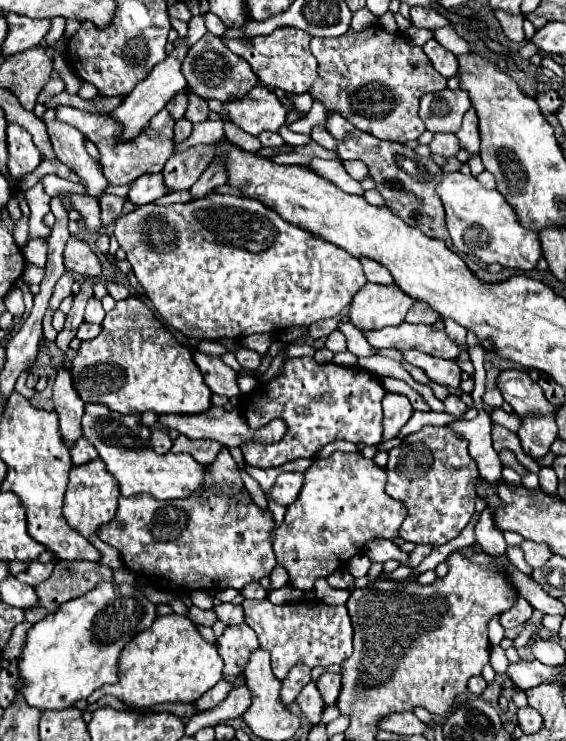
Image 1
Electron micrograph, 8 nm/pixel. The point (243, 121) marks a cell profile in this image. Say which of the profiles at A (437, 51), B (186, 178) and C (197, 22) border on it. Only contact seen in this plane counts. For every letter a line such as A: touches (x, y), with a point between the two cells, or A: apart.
A: apart
B: apart
C: apart

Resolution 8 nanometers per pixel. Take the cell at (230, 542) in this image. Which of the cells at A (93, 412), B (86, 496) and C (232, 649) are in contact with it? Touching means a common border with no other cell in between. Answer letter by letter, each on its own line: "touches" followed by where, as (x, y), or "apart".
A: touches (169, 499)
B: touches (111, 519)
C: apart

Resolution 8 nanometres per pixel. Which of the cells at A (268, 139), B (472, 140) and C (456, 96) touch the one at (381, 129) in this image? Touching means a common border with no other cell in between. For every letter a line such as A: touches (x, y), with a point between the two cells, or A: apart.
A: apart
B: apart
C: touches (419, 105)

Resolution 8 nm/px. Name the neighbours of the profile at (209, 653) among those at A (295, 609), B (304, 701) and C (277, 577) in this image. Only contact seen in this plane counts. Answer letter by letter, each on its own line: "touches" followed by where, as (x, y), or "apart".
A: apart
B: apart
C: apart

